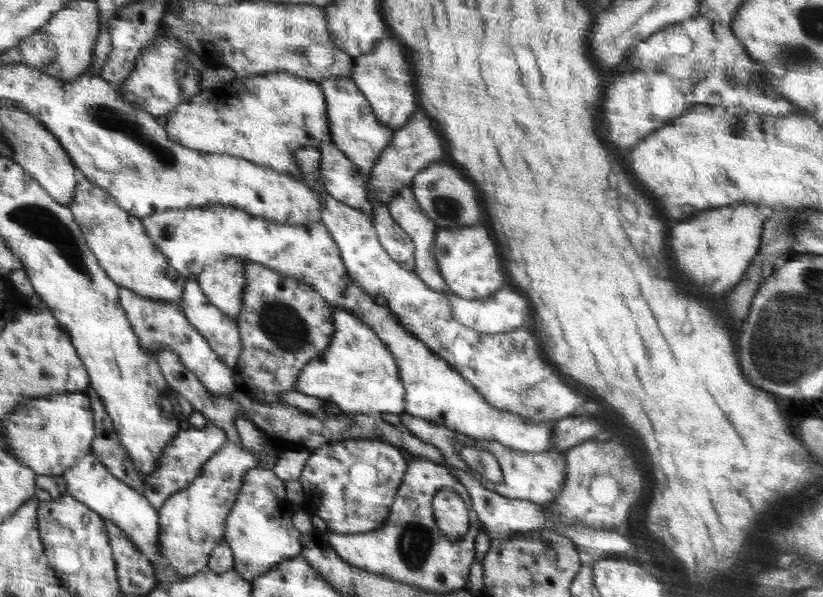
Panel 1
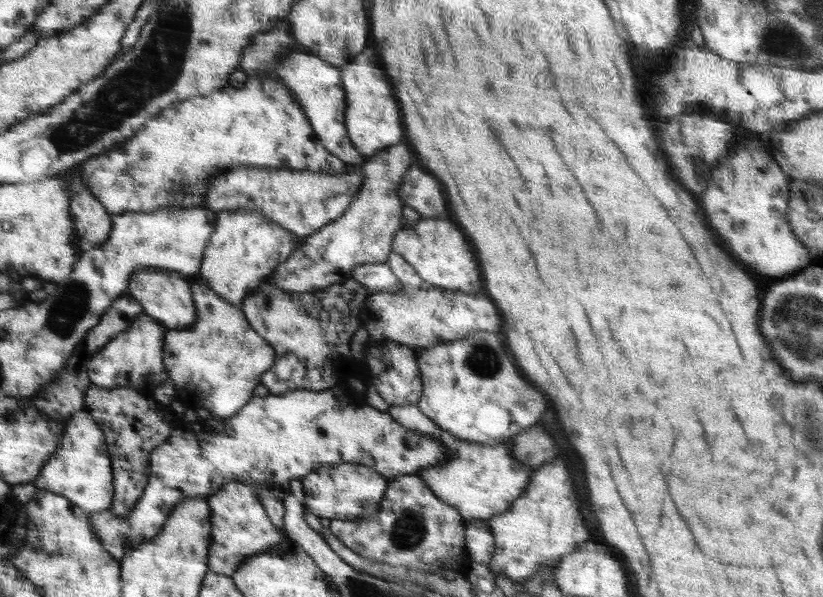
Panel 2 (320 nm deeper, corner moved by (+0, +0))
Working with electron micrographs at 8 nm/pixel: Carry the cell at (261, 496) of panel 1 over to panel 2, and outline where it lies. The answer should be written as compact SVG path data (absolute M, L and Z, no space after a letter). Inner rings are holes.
M238 481L229 482L207 500L212 509L213 542L208 554L209 570L212 572L232 577L248 558L289 542L288 533L284 528L280 530L270 522L258 493L248 485Z

